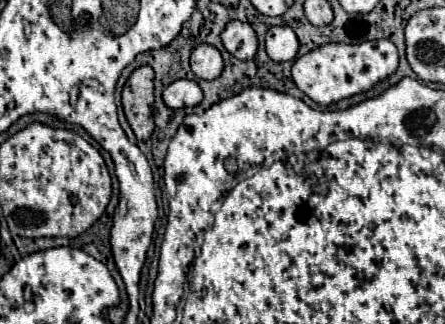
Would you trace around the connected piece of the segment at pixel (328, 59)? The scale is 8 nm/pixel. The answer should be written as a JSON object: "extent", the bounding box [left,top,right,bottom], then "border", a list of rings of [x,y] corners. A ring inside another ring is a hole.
{"extent":[293,41,399,105],"border":[[[365,41],[359,45],[323,45],[311,53],[299,57],[293,65],[295,85],[315,103],[331,105],[335,101],[365,93],[373,89],[379,81],[393,75],[399,67],[399,53],[391,41]]]}

